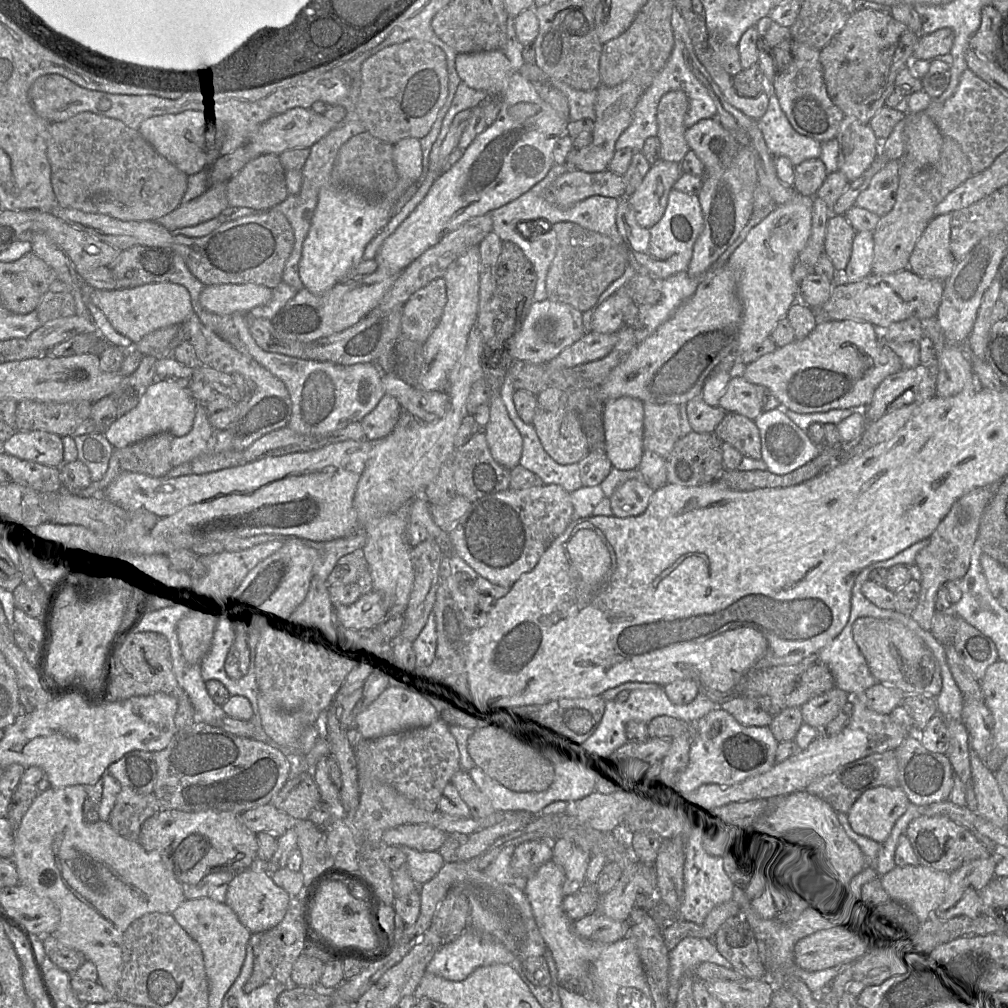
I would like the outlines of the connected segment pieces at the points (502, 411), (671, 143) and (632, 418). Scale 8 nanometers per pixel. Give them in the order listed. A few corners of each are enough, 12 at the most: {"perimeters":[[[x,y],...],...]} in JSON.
{"perimeters":[[[493,392],[483,430],[492,457],[514,469],[522,436],[500,392]],[[670,91],[657,107],[660,159],[681,163],[690,150],[684,119],[689,102]],[[644,404],[604,406],[606,454],[619,470],[644,454]]]}

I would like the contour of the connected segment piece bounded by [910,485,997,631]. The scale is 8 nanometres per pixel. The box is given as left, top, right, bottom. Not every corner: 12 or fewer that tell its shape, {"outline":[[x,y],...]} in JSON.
{"outline":[[997,485],[955,501],[916,555],[910,617],[931,630],[939,588],[961,580]]}

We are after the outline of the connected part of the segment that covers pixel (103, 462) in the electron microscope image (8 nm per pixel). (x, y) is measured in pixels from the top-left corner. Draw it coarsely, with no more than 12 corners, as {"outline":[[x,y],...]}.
{"outline":[[104,433],[74,438],[92,482],[108,470],[114,447]]}

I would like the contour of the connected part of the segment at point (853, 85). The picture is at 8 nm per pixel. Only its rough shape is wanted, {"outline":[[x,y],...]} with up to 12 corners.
{"outline":[[856,10],[820,51],[827,93],[869,124],[919,35]]}

